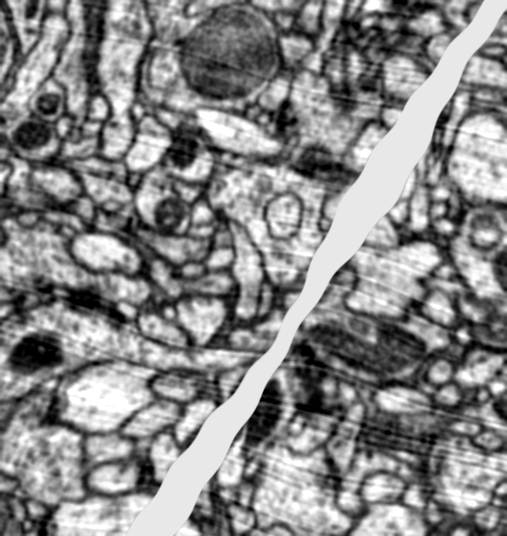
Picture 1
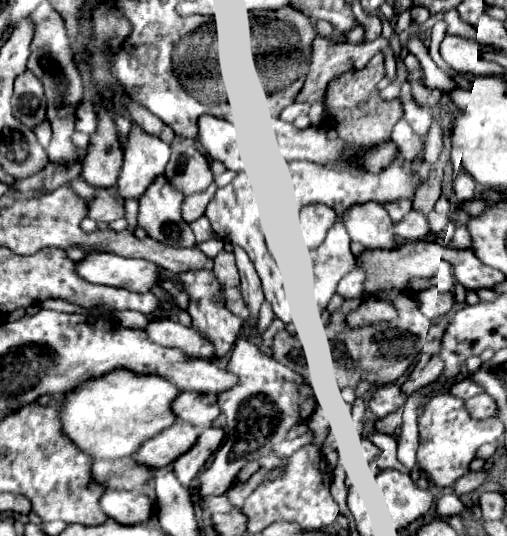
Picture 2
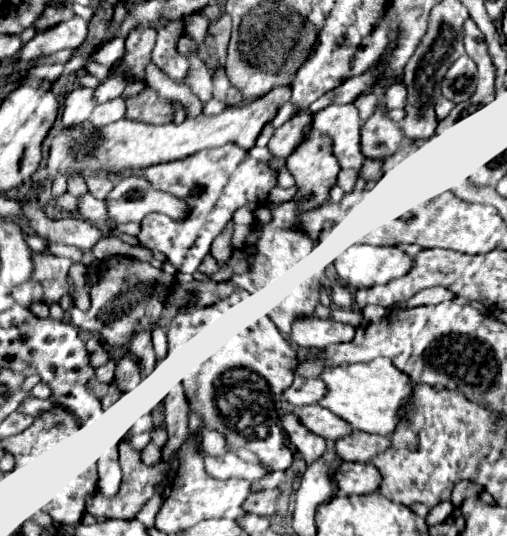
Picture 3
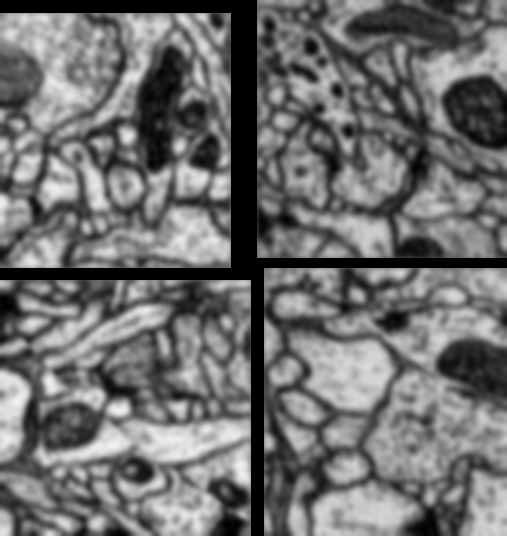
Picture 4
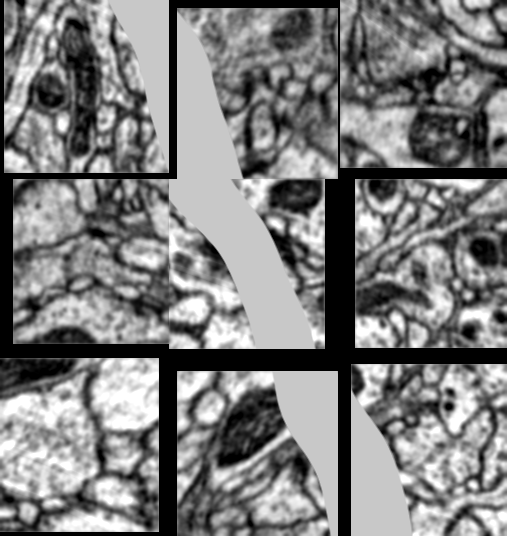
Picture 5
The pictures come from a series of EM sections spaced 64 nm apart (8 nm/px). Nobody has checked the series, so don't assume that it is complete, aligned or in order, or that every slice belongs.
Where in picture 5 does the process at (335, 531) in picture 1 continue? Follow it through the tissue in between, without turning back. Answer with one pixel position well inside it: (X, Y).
(281, 503)

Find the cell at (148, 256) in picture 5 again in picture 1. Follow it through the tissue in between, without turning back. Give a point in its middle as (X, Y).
(95, 251)

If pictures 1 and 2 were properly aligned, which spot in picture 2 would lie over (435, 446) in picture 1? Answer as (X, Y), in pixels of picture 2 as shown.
(423, 413)

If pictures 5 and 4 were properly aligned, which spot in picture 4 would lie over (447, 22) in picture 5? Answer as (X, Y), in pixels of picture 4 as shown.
(95, 329)

